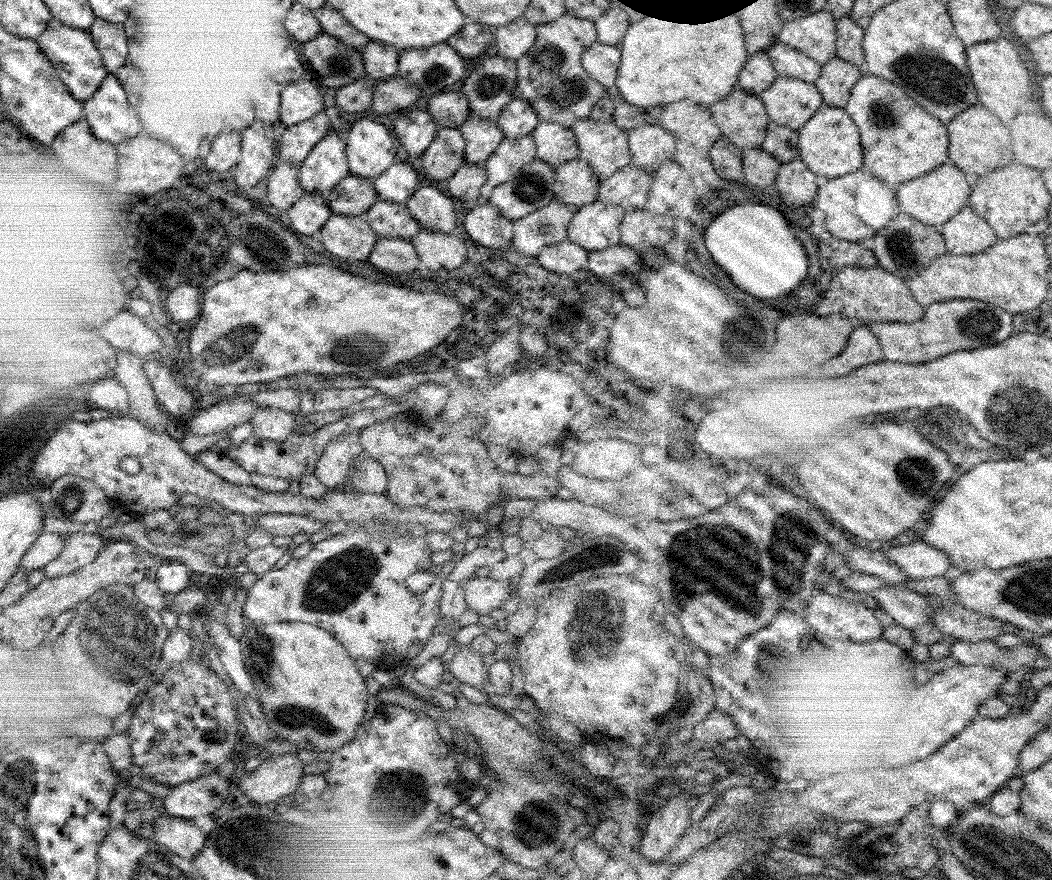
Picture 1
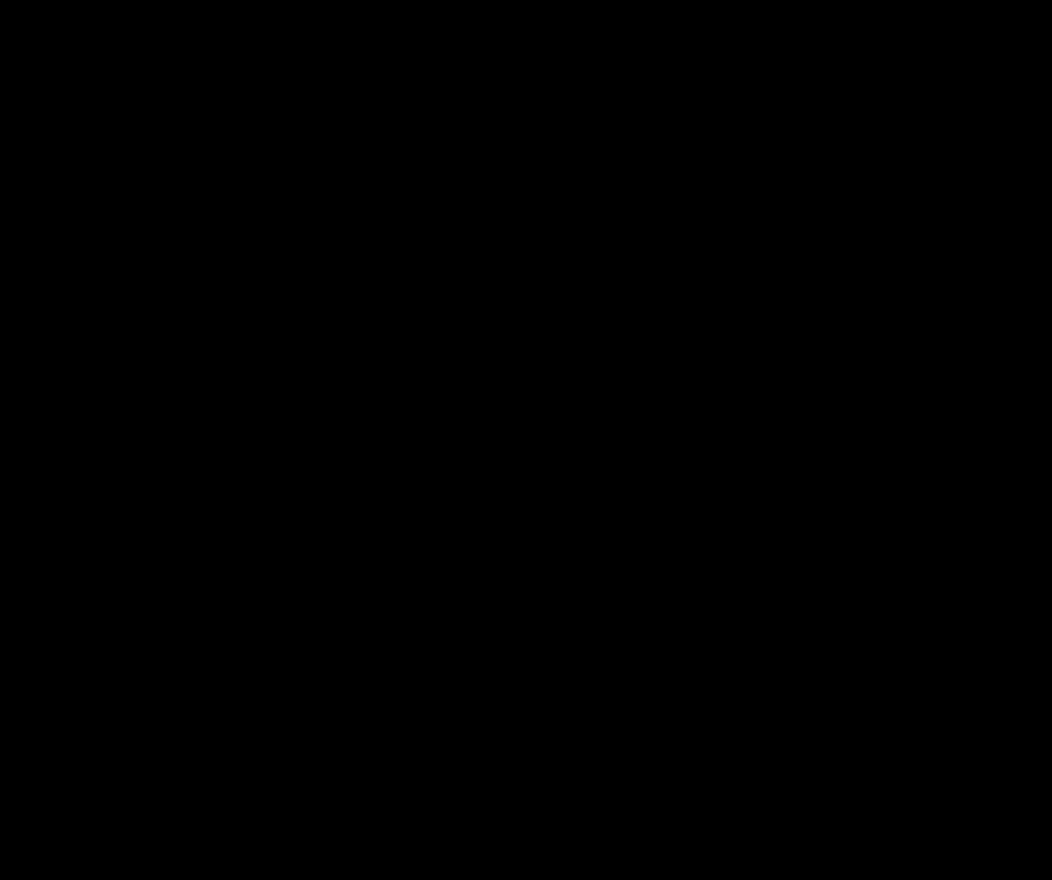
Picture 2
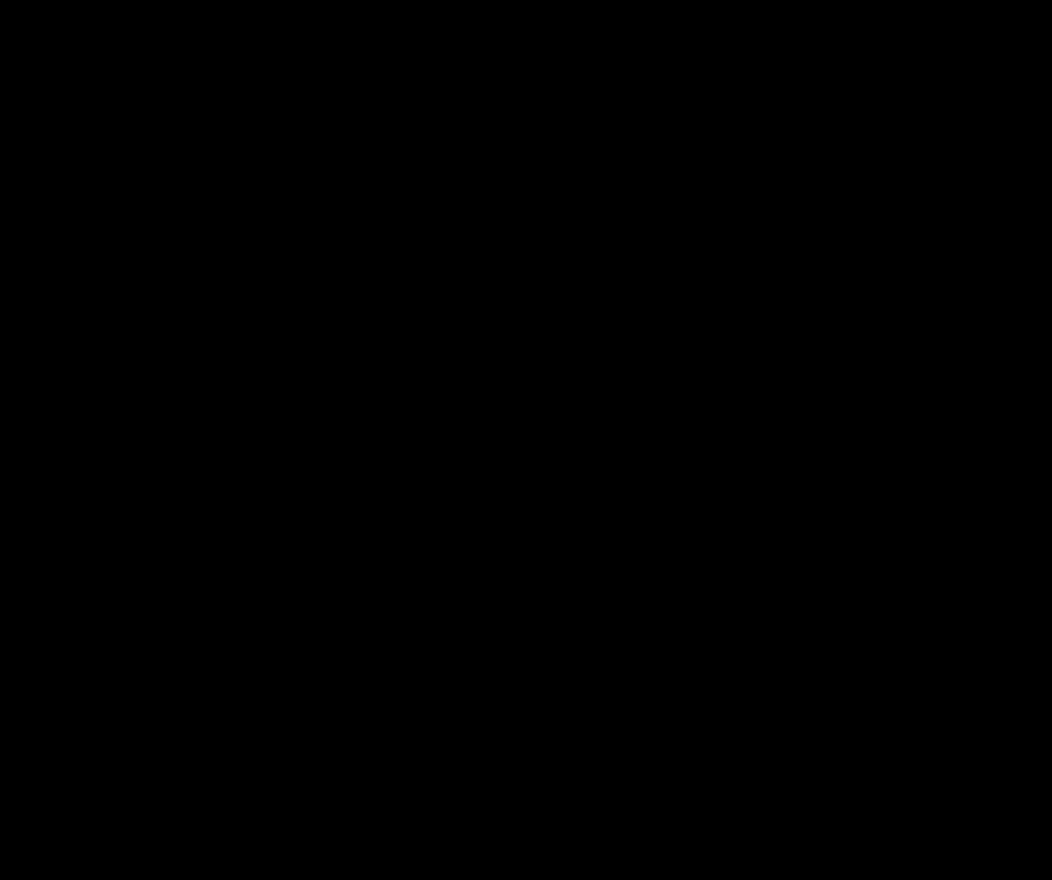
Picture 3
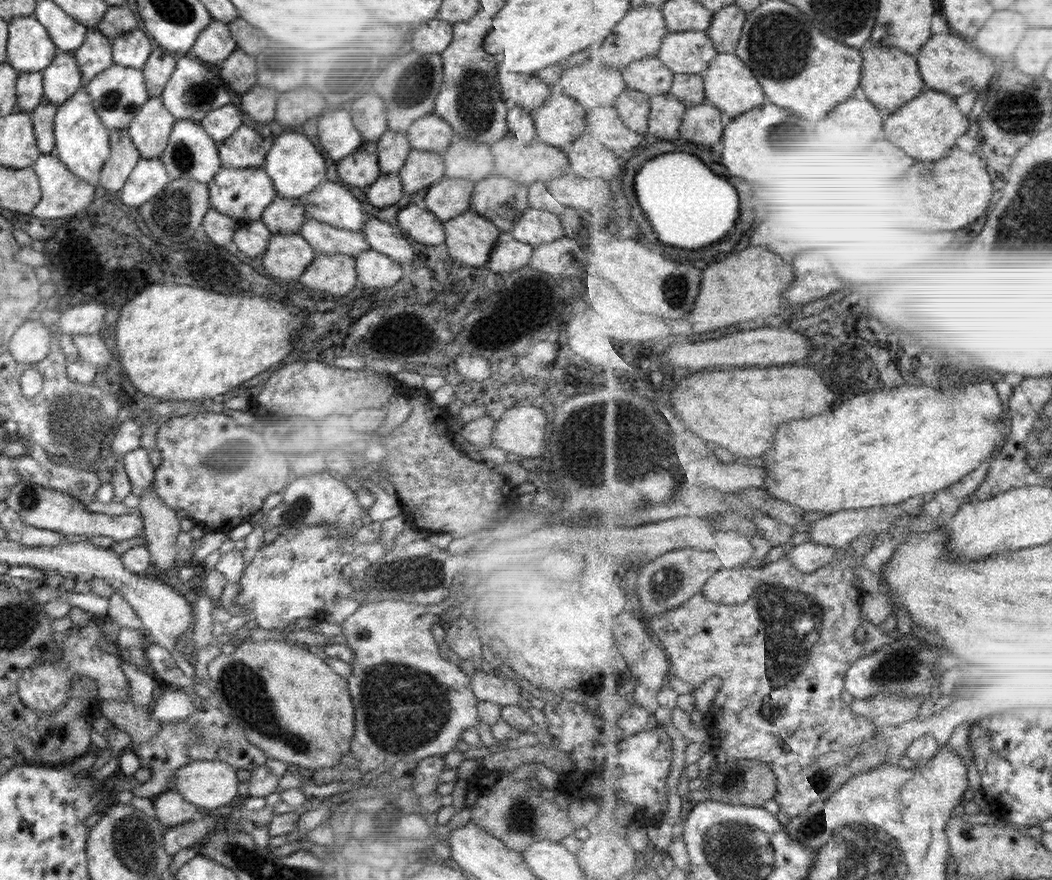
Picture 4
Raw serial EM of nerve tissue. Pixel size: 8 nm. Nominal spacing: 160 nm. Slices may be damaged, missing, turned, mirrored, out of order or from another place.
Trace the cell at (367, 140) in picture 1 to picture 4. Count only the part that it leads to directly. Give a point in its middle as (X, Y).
(296, 168)

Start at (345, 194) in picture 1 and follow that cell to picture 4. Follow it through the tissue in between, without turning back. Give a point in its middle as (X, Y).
(283, 216)

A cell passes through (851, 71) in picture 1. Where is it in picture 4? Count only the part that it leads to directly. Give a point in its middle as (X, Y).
(728, 27)

